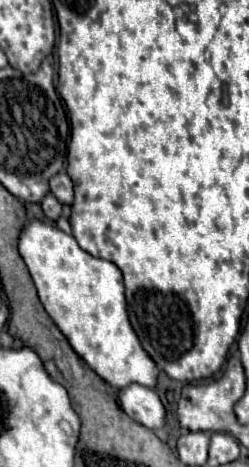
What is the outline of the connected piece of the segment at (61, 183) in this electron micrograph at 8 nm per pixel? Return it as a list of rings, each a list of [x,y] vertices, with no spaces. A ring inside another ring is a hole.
[[[65,171],[53,175],[49,185],[51,185],[51,193],[57,197],[57,201],[61,201],[63,205],[73,203],[73,183]]]

